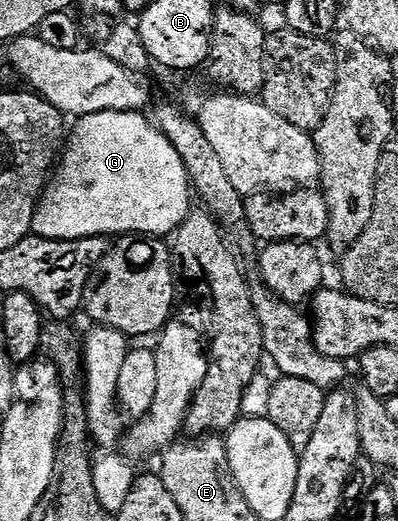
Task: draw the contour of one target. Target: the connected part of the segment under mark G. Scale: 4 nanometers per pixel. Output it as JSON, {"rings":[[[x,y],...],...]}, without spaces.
{"rings":[[[97,112],[81,117],[75,124],[78,125],[75,128],[73,125],[72,131],[69,133],[68,143],[60,156],[60,163],[53,175],[49,177],[46,191],[43,192],[41,200],[38,201],[38,208],[32,218],[33,235],[43,236],[45,240],[79,240],[89,236],[114,238],[119,234],[145,234],[150,238],[162,238],[173,233],[174,229],[192,210],[192,204],[190,204],[192,185],[190,175],[186,173],[186,167],[180,154],[176,154],[176,146],[172,146],[172,142],[158,129],[158,125],[152,122],[151,117],[142,112]]]}

